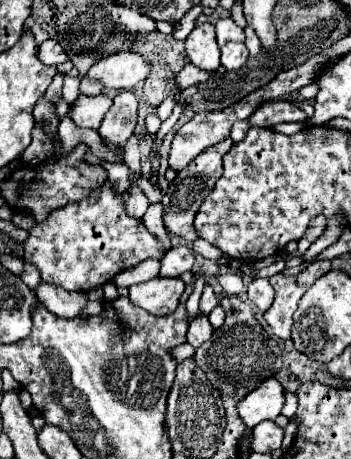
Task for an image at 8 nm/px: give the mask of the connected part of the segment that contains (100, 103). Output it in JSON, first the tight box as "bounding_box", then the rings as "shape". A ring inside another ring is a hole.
{"bounding_box":[70,96,112,130],"shape":[[[80,96],[70,110],[70,118],[80,128],[94,128],[98,130],[104,114],[112,106],[112,100],[108,96]]]}

